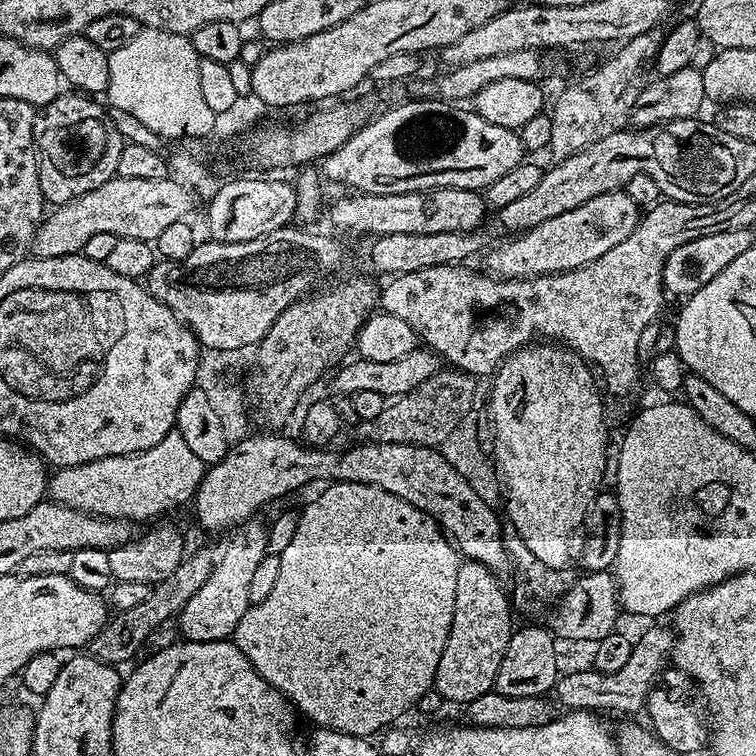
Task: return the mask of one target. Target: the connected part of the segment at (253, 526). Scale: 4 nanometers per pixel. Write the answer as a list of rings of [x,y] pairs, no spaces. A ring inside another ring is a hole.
[[[251,518],[231,529],[228,545],[221,556],[215,557],[210,578],[202,582],[194,596],[182,606],[178,622],[180,622],[181,637],[194,642],[214,642],[226,640],[232,631],[242,622],[250,607],[250,581],[254,569],[262,558],[269,555],[268,524],[260,518]]]

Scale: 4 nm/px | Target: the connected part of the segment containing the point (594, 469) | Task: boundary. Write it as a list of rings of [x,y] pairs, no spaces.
[[[532,342],[527,346],[517,348],[512,355],[507,356],[506,359],[502,361],[500,367],[496,369],[490,380],[490,383],[492,383],[492,393],[488,396],[488,412],[492,415],[492,428],[496,431],[496,456],[494,452],[494,467],[502,492],[504,488],[504,508],[508,511],[506,520],[507,523],[514,526],[514,530],[520,535],[522,542],[526,546],[526,550],[530,550],[530,554],[534,554],[534,558],[538,558],[538,562],[542,562],[545,568],[549,570],[564,568],[571,560],[574,560],[574,552],[572,556],[572,543],[576,540],[576,531],[578,531],[579,528],[581,531],[581,529],[585,527],[588,519],[588,509],[592,507],[592,503],[595,502],[596,496],[602,491],[602,485],[604,484],[606,458],[610,451],[607,428],[609,425],[606,423],[606,417],[604,415],[605,397],[598,387],[597,377],[594,375],[594,372],[594,377],[592,377],[591,371],[593,372],[593,369],[590,367],[589,361],[580,356],[579,353],[559,342]]]

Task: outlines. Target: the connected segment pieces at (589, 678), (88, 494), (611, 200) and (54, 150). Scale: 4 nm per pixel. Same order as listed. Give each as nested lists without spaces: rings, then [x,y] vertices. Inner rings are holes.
[[[671,627],[668,628],[648,628],[639,637],[635,637],[630,659],[624,663],[619,670],[613,672],[602,672],[599,670],[588,669],[582,673],[566,673],[557,679],[554,689],[554,696],[561,705],[565,704],[568,710],[601,710],[600,708],[610,708],[616,712],[640,712],[645,711],[648,695],[652,688],[657,687],[656,680],[669,667],[670,657],[672,655],[672,645],[674,643],[674,632]]]
[[[173,430],[166,434],[166,438],[162,438],[162,442],[158,442],[158,446],[145,452],[135,452],[129,456],[107,456],[101,460],[53,471],[50,476],[50,496],[58,504],[88,512],[92,516],[119,516],[121,520],[139,522],[148,520],[167,508],[176,508],[187,500],[189,503],[195,497],[205,471],[206,466],[198,458],[198,454],[194,454],[194,450],[186,446],[179,432]]]
[[[626,190],[598,194],[598,198],[590,198],[590,202],[574,206],[574,210],[558,214],[558,218],[538,222],[538,226],[505,239],[508,241],[496,249],[493,247],[487,253],[487,271],[505,280],[521,280],[527,276],[549,276],[551,272],[565,272],[586,266],[594,262],[594,258],[602,258],[606,250],[618,246],[618,242],[630,238],[640,223],[641,215],[641,205],[636,204]]]
[[[68,90],[57,96],[54,102],[45,104],[39,109],[36,124],[32,128],[32,133],[36,136],[36,154],[40,162],[40,189],[42,190],[45,201],[47,201],[49,205],[59,206],[70,202],[74,198],[78,198],[82,194],[86,194],[90,190],[98,190],[98,186],[102,186],[102,182],[110,182],[113,176],[117,175],[118,162],[119,159],[122,158],[122,150],[124,149],[126,141],[124,135],[118,130],[118,126],[113,122],[109,109],[107,107],[104,109],[96,100],[99,99],[93,98],[91,95],[79,90]]]

